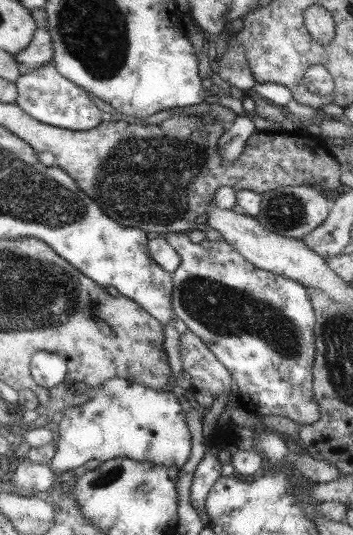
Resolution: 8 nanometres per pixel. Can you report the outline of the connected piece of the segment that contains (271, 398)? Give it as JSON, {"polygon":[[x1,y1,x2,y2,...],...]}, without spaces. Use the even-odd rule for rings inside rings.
{"polygon":[[188,232,186,233,167,233,165,238,168,244,177,251,178,256,181,258,181,264,172,274,173,282,173,297,171,297,171,304,173,304,173,312,175,317,187,325,187,329,195,334,204,344,208,350,211,350,213,354,219,359,219,362,225,366,225,368,231,373,233,377,233,382,237,383,239,390,237,393,237,398,239,404,242,408,247,409,251,414,255,415,281,415,287,417,299,426,313,424,319,420,319,405,317,405,317,399,313,395,313,365,316,354,316,343,314,326,316,321,316,314,311,304,311,298,309,298,309,292,305,286,301,285,299,282,290,280,279,275,273,275,267,272,267,270,260,270,245,261,245,258,241,257,239,252,235,251,227,242,223,240,219,241,207,241,203,240,200,244,193,244,188,237]]}

